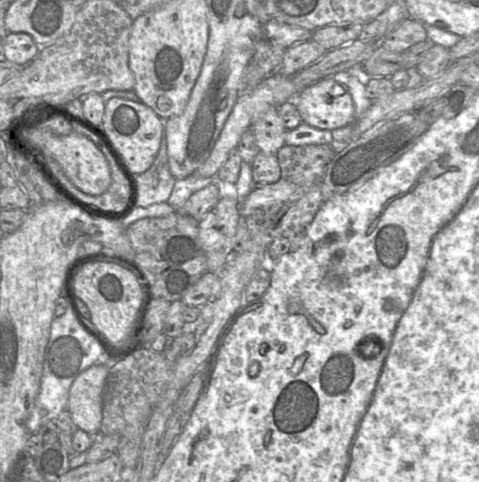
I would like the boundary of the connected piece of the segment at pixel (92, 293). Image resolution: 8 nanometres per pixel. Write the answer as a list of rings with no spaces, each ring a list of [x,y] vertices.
[[[92,262],[75,275],[76,296],[87,307],[94,326],[119,350],[131,348],[140,325],[147,290],[141,279],[123,266],[112,262]]]

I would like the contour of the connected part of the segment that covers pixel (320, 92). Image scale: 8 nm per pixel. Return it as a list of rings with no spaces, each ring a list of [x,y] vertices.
[[[332,77],[305,87],[292,102],[303,123],[321,130],[343,128],[357,119],[348,88]]]

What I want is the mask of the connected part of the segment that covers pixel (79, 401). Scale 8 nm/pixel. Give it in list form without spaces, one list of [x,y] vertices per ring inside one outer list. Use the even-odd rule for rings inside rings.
[[[94,364],[74,379],[66,410],[78,429],[87,433],[100,429],[108,374],[109,367],[106,364]]]

